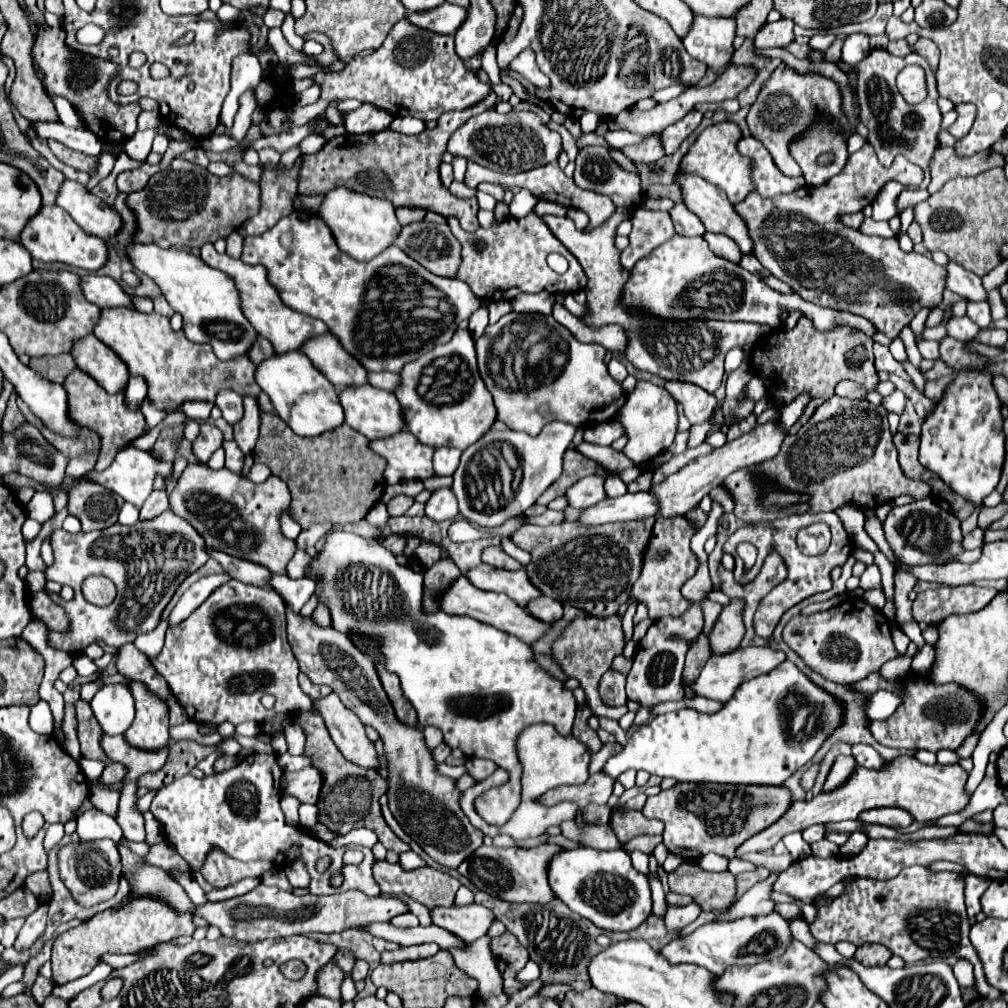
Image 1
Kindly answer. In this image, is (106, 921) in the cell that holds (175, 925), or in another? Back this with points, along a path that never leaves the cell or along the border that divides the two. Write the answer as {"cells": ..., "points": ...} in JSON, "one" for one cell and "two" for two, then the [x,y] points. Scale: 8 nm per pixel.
{"cells":"one","points":[[138,915]]}

